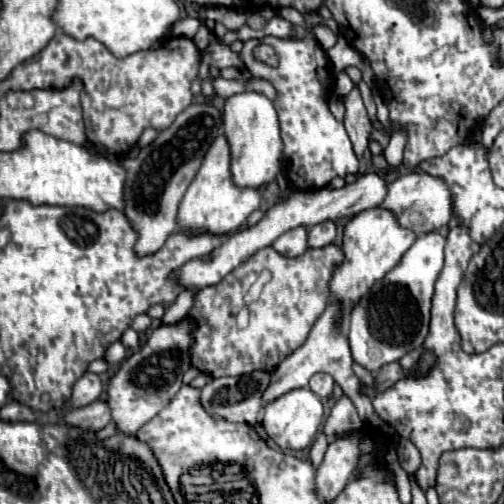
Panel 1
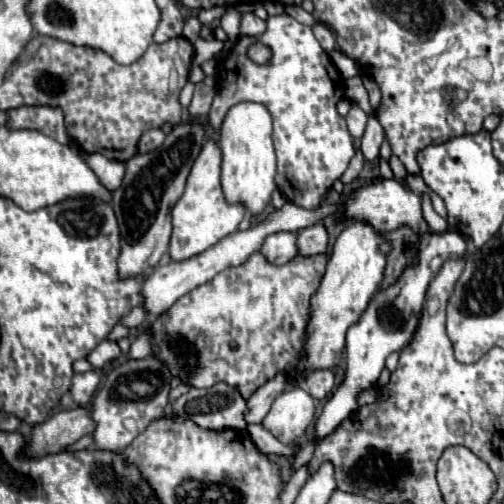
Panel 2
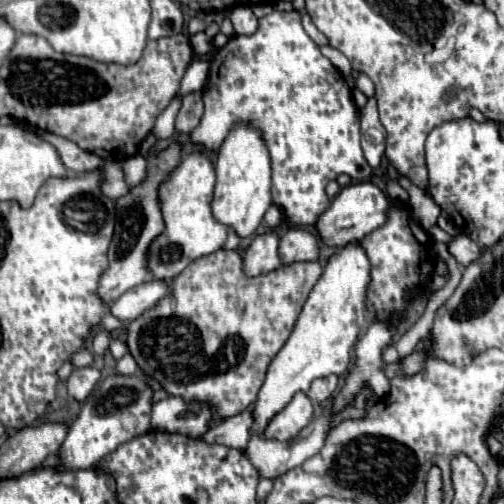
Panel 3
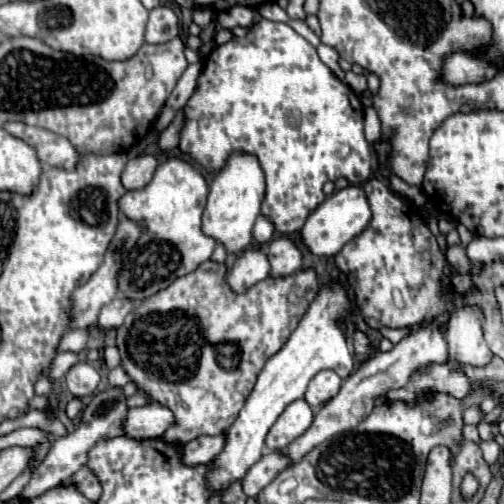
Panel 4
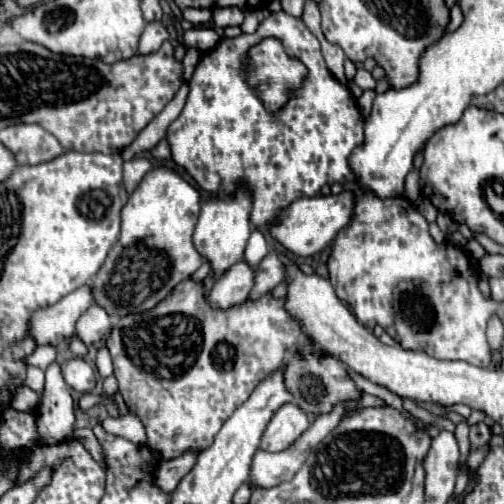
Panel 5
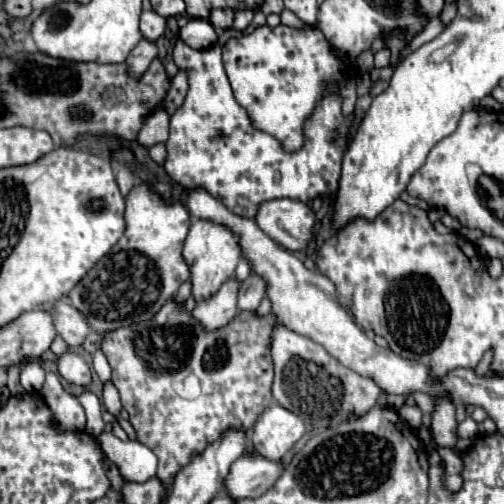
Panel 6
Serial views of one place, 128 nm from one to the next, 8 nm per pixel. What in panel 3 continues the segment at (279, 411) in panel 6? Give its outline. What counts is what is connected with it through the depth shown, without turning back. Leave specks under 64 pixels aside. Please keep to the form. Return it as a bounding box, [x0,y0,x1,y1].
[264,392,314,440]

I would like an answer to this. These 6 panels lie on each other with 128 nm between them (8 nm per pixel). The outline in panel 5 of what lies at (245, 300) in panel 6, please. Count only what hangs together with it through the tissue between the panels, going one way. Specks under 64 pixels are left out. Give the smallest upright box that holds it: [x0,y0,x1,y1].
[248,252,284,300]

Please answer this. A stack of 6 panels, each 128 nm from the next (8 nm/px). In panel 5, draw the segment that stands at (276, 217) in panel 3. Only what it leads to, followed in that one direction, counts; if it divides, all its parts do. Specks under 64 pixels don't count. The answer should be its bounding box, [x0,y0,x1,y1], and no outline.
[244,230,268,268]

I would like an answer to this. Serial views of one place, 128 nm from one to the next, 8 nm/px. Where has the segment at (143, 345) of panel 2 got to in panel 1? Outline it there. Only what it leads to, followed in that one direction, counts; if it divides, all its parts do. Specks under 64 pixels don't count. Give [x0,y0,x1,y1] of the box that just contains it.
[160,290,196,326]

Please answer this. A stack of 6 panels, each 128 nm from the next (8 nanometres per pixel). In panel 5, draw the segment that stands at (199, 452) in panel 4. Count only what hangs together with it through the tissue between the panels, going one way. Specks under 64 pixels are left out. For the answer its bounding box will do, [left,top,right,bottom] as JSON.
[154,452,196,492]

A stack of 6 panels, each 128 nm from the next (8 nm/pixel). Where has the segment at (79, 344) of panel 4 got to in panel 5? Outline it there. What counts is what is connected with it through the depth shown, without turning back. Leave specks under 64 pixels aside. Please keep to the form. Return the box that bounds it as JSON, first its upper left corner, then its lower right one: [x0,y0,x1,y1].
[24,346,56,370]

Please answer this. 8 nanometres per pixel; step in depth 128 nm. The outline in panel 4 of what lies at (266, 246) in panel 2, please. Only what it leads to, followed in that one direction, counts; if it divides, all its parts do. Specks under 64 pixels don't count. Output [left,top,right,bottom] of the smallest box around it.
[226,248,270,294]

